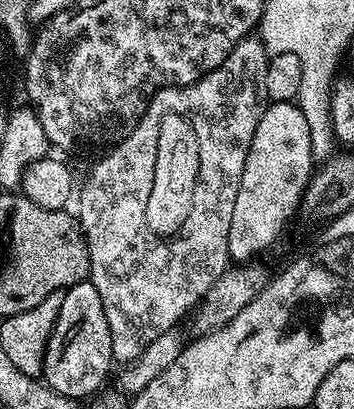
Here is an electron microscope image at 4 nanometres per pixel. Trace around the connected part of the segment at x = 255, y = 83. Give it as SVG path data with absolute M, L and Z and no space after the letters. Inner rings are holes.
M251 35L236 43L228 59L224 59L224 63L220 63L220 67L216 67L211 73L204 74L199 81L155 93L137 127L119 145L113 146L105 154L107 157L103 161L96 162L90 169L90 178L83 185L81 182L76 197L76 220L88 243L88 279L94 284L96 291L100 291L100 299L104 303L104 315L112 331L115 362L135 361L144 347L148 347L148 343L164 335L164 331L175 328L179 324L177 321L193 310L212 287L212 283L216 283L216 279L220 279L222 272L231 264L228 227L232 227L232 203L236 203L236 191L240 175L244 175L244 159L248 155L252 135L256 135L256 123L260 123L268 104L265 75L268 74L270 59L271 54L266 52L261 36ZM170 117L180 119L190 129L196 147L196 163L190 183L190 201L188 209L184 211L186 215L176 225L176 229L160 233L152 229L148 221L148 205L156 187L164 121Z

